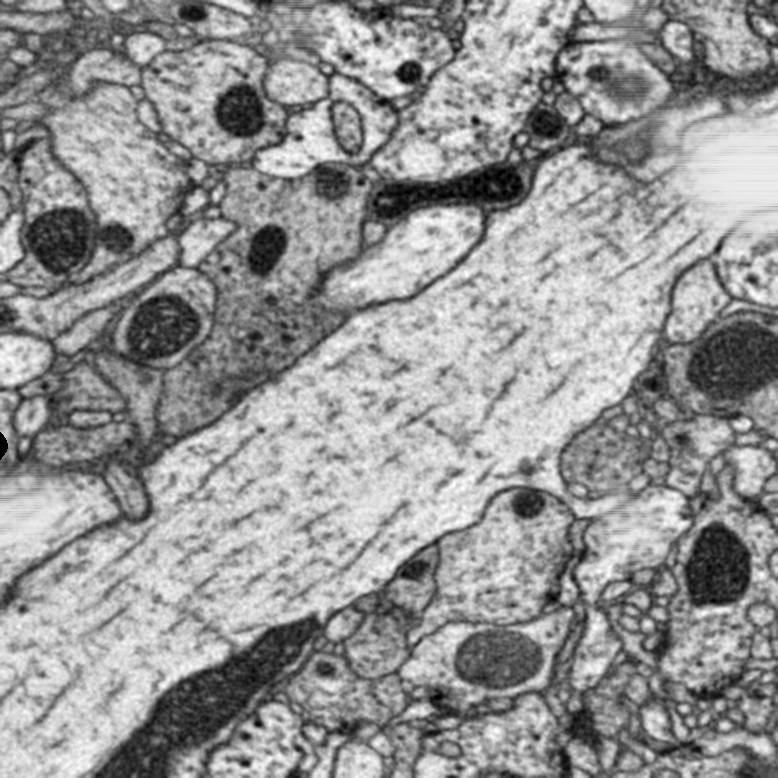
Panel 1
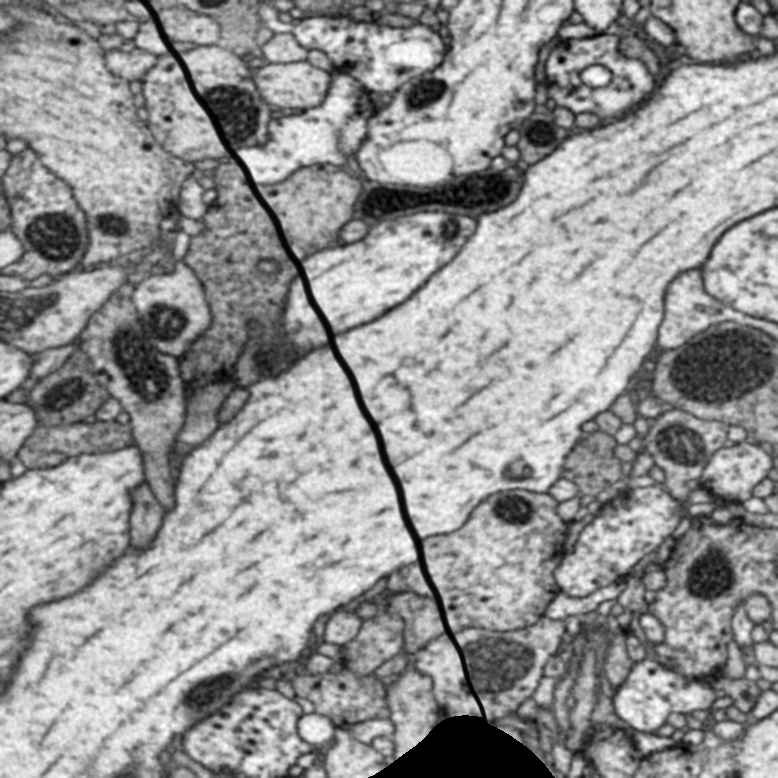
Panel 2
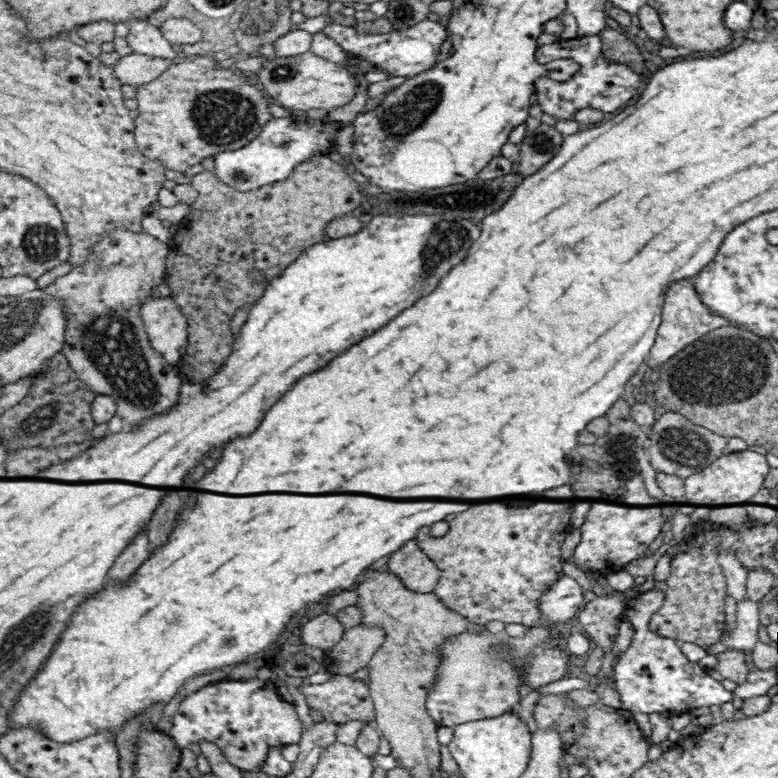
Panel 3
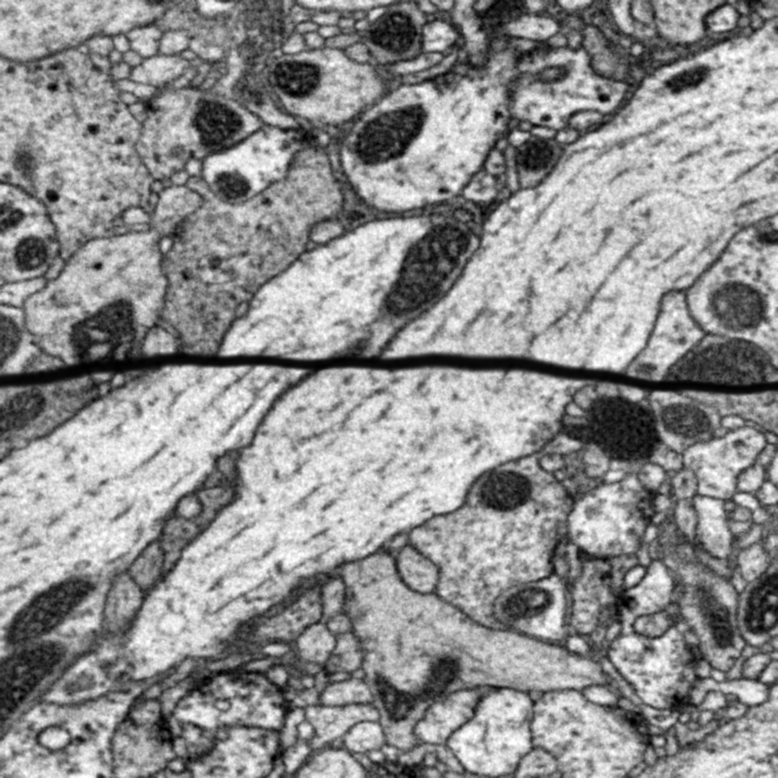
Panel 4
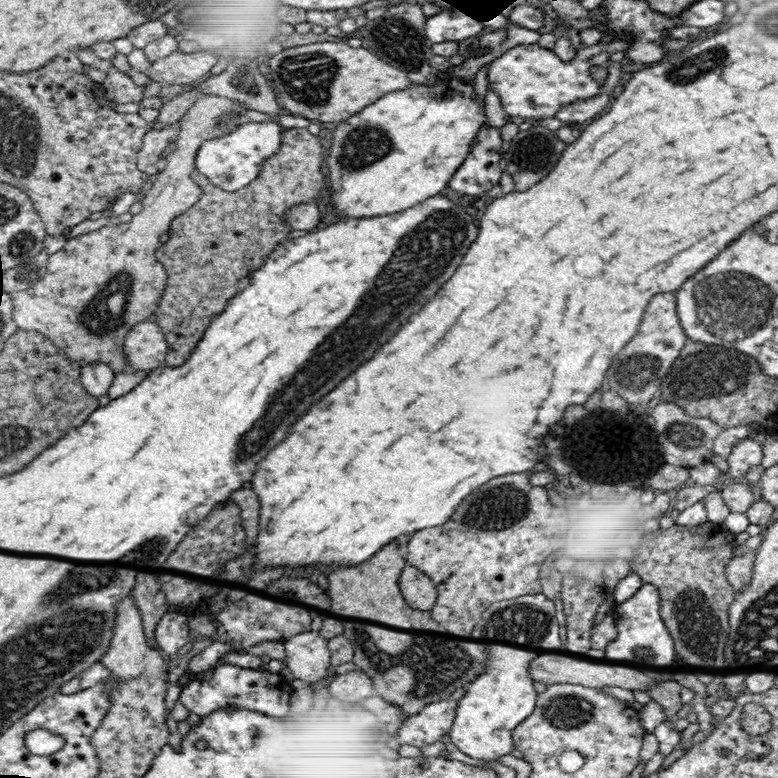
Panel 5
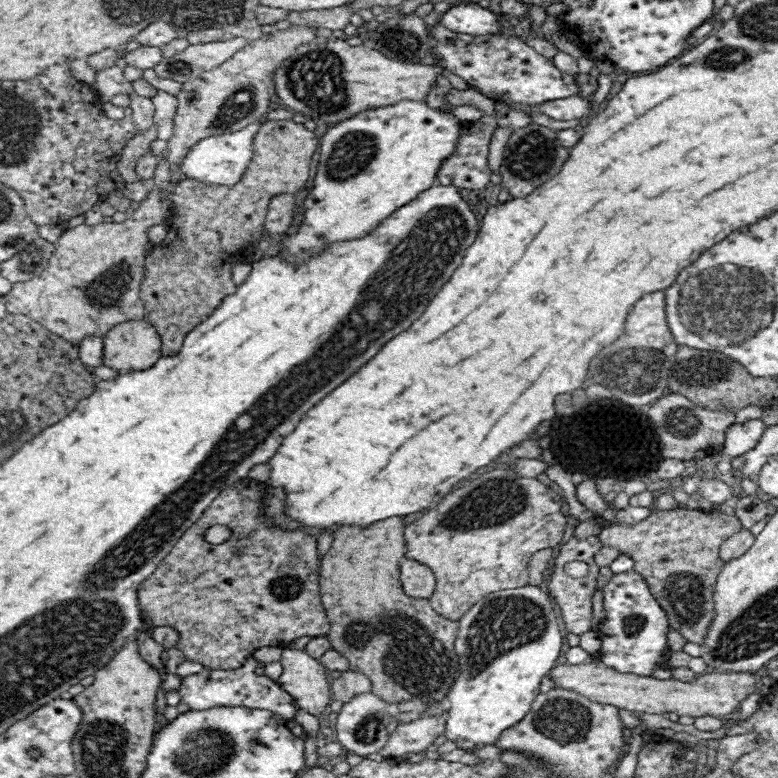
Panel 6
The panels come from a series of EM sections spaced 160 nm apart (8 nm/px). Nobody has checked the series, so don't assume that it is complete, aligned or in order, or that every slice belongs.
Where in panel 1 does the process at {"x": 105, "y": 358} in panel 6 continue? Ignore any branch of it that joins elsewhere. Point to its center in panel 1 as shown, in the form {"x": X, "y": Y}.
{"x": 167, "y": 318}

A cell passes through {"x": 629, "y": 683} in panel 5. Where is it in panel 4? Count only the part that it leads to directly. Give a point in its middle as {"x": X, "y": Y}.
{"x": 415, "y": 649}

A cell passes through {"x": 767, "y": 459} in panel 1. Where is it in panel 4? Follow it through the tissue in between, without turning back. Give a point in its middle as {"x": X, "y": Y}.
{"x": 717, "y": 464}

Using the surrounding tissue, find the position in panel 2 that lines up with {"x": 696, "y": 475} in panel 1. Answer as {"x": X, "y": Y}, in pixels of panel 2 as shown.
{"x": 693, "y": 476}

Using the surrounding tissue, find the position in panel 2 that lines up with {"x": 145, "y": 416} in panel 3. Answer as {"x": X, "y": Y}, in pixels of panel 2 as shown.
{"x": 151, "y": 405}

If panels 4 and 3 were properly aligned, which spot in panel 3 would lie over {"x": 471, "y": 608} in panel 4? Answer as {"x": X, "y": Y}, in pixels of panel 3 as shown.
{"x": 471, "y": 609}

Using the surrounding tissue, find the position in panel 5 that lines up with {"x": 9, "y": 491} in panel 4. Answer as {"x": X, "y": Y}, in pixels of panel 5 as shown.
{"x": 7, "y": 513}

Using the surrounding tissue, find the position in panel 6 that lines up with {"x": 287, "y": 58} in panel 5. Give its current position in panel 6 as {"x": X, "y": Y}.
{"x": 287, "y": 56}

